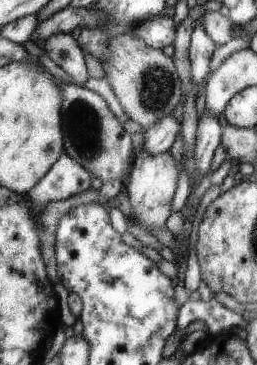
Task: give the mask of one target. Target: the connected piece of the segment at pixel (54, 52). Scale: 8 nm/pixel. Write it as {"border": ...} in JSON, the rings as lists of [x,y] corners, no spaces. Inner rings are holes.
{"border":[[[73,33],[53,34],[46,41],[44,49],[50,59],[82,87],[82,83],[89,77],[89,71],[83,55],[84,49],[74,38]]]}

